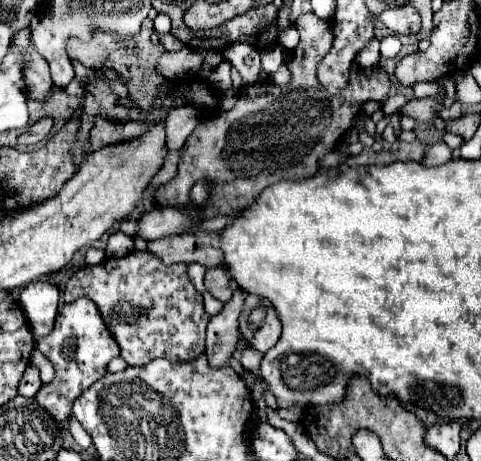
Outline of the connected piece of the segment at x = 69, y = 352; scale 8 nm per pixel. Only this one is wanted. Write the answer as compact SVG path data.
M77 298L71 304L65 304L55 318L55 328L49 336L37 338L35 346L53 362L55 378L51 384L41 386L37 392L37 402L59 422L63 424L71 414L71 402L87 390L99 376L105 374L105 368L111 358L119 356L119 346L105 326L99 308L91 298Z

